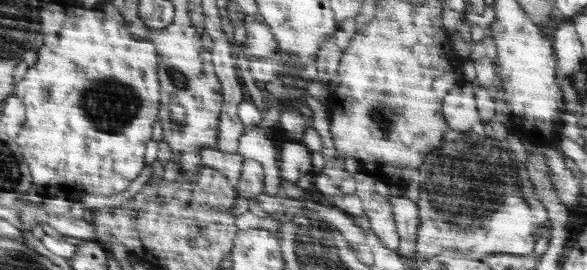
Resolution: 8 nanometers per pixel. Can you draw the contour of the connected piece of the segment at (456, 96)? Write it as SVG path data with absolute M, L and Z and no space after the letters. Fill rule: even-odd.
M467 83L463 87L454 87L446 95L447 101L442 103L442 111L451 129L467 131L471 130L474 123L481 122L474 93L471 83Z

